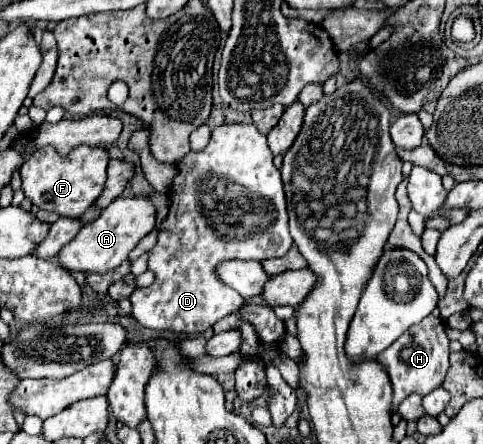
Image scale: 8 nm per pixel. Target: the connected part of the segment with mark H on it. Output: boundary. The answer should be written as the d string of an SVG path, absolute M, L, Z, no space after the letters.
M426 316L420 324L406 330L406 334L402 334L392 346L388 346L378 356L378 362L388 372L388 378L392 382L392 414L410 394L428 394L430 390L436 390L438 386L442 386L448 370L448 336L444 332L442 320L436 316Z

